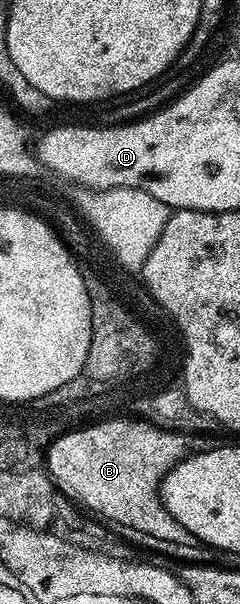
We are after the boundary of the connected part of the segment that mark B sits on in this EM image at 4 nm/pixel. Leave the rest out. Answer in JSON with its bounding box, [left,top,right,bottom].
[45,418,213,545]

